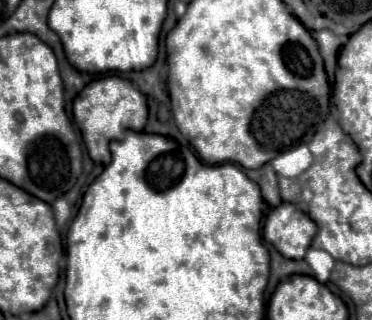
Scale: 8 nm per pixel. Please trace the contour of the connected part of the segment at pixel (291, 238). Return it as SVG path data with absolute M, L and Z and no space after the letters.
M280 203L268 213L262 235L286 259L304 259L316 235L316 223L296 205Z

